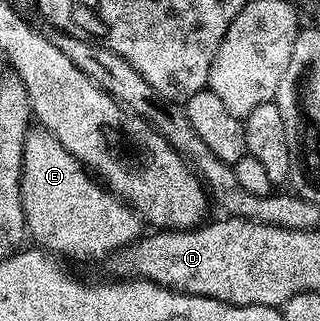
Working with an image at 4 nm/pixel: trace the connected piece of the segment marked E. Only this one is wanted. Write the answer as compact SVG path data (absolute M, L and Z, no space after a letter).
M41 128L26 132L22 153L22 211L29 237L35 238L41 249L63 254L58 255L63 259L102 258L113 250L130 247L144 234L144 223L138 213L107 190L52 132Z

